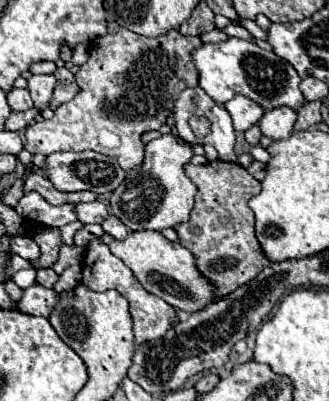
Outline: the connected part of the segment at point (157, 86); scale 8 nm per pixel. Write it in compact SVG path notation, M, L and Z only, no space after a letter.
M108 22L108 32L92 42L90 58L86 60L86 64L80 66L80 72L76 74L80 92L70 102L58 106L50 120L30 124L26 128L24 148L32 154L52 154L60 150L94 150L116 158L124 170L138 168L144 160L144 142L140 140L140 136L148 130L158 130L166 122L178 94L184 88L198 86L198 72L194 72L194 64L190 64L190 52L198 48L198 44L202 44L198 36L182 36L178 30L168 30L162 36L146 38L116 22Z

